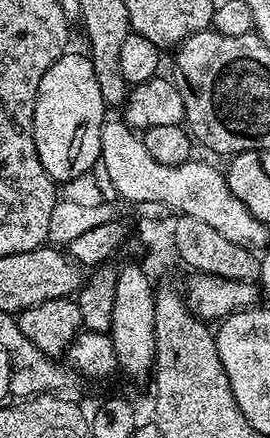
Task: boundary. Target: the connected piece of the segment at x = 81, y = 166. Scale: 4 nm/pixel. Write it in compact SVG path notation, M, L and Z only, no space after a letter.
M65 54L42 74L42 82L38 86L36 105L34 106L34 142L38 150L38 158L53 180L67 182L75 176L81 176L92 167L97 167L100 160L100 135L106 119L106 105L102 98L102 90L98 86L98 78L94 78L94 66L87 55L71 56Z

